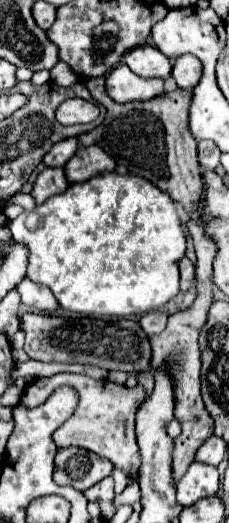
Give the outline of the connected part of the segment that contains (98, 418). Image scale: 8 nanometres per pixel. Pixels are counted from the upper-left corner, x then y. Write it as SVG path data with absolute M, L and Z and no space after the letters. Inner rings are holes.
M56 373L52 377L42 377L36 379L32 385L28 385L28 389L22 393L22 405L26 407L38 407L42 405L58 387L62 385L72 385L72 389L80 395L80 403L74 411L74 415L64 421L64 425L60 425L56 429L56 433L52 435L54 443L62 449L62 447L82 447L86 451L98 453L100 457L110 459L118 469L122 469L124 473L128 473L130 467L138 469L138 445L136 445L136 435L134 435L134 415L138 411L138 405L146 399L146 393L142 387L122 387L116 385L112 381L96 381L90 379L86 375L74 375L74 373Z

